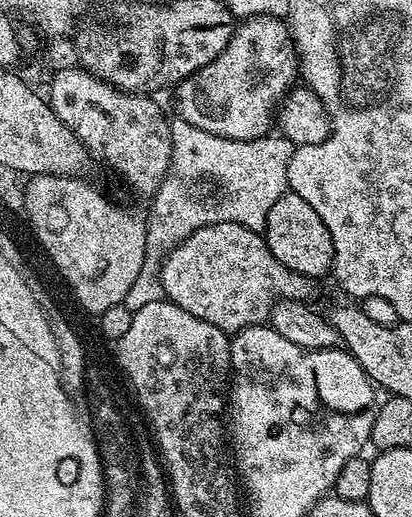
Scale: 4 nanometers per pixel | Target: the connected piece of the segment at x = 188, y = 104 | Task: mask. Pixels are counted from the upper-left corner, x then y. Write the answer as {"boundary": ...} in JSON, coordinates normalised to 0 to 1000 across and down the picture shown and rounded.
{"boundary":[[[604,31],[578,58],[568,56],[536,95],[527,112],[512,116],[493,133],[478,137],[466,155],[451,155],[427,168],[430,205],[437,226],[449,228],[466,242],[498,250],[512,259],[532,259],[541,265],[575,273],[609,273],[641,267],[653,259],[653,226],[663,221],[663,203],[684,195],[692,172],[701,157],[726,143],[726,128],[692,128],[687,120],[672,120],[667,132],[653,132],[658,112],[629,112],[629,97],[692,97],[709,101],[716,85],[697,85],[706,72],[699,48],[672,31]]]}

